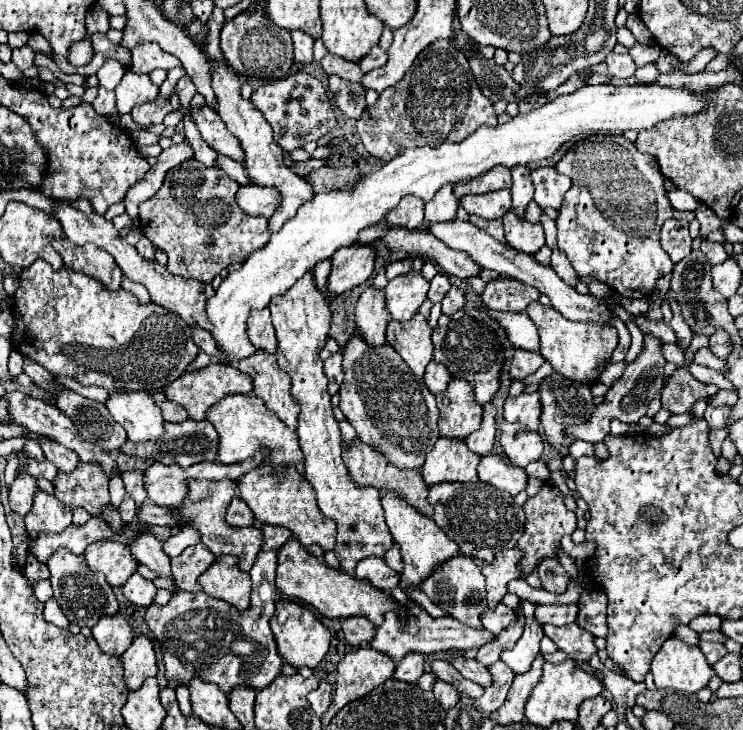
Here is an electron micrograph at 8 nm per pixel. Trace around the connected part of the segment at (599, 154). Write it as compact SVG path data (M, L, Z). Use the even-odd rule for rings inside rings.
M590 135L588 139L576 141L556 163L556 171L572 179L572 187L564 197L564 207L560 209L560 219L556 219L558 249L568 257L576 273L596 277L616 289L622 297L646 297L654 289L656 279L670 273L674 267L668 253L660 247L658 235L662 223L672 217L692 221L696 219L694 211L676 211L670 205L660 165L652 155L642 155L642 151L638 151L624 135Z

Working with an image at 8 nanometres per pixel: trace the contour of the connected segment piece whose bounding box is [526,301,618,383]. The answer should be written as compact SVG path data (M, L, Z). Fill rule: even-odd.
M538 301L530 303L526 307L526 313L534 319L538 333L540 333L540 345L542 345L542 357L564 377L580 381L580 383L588 383L594 381L598 377L598 373L594 371L600 363L604 363L612 351L618 345L618 335L616 331L606 331L600 329L598 325L590 325L590 323L573 322L564 319L558 311L552 306L544 306ZM568 327L568 329L566 329ZM568 337L568 339L566 339Z

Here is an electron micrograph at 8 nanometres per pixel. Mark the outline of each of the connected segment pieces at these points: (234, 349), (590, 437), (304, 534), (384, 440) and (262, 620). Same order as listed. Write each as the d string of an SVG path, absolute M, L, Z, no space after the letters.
M608 83L608 85L586 85L586 87L580 87L580 91L574 91L572 95L562 95L560 99L548 101L546 105L542 105L538 109L532 109L526 115L516 115L504 125L496 125L496 127L484 125L460 143L442 143L440 147L412 147L412 149L400 153L398 157L394 157L384 167L374 169L372 173L364 175L364 179L358 183L358 187L354 191L342 189L342 191L328 191L328 193L314 195L314 199L304 203L304 207L300 207L296 217L290 219L288 223L284 223L284 227L276 235L272 235L270 241L260 251L254 251L246 259L246 263L242 265L240 271L230 271L228 277L222 281L222 285L216 289L216 295L212 299L208 299L206 313L208 313L208 321L212 323L210 333L218 343L218 351L232 363L238 363L240 359L250 357L252 351L256 351L256 347L250 343L248 333L246 333L246 319L248 319L250 311L268 307L272 295L280 295L286 289L290 289L296 283L296 279L300 279L318 261L330 259L340 247L352 245L356 241L358 233L364 227L370 227L370 225L382 221L386 217L386 213L392 207L396 207L398 201L404 195L416 195L424 201L430 201L432 195L444 183L458 183L458 181L472 179L476 175L486 173L488 169L492 169L496 165L514 167L514 165L520 165L520 163L546 159L546 157L554 155L556 149L564 141L568 141L576 135L590 135L590 133L602 133L602 131L604 133L622 133L626 129L644 131L644 129L652 129L656 123L666 121L666 119L698 115L700 111L704 111L704 107L708 105L708 99L714 91L716 89L694 91L690 87L668 87L668 85L658 85L658 83L648 83L648 85L644 85L644 83L636 83L636 85L612 85L612 83Z
M646 333L644 335L644 347L642 347L640 355L630 365L626 365L622 377L612 383L612 387L604 395L604 401L596 405L596 411L592 411L592 419L588 419L588 423L568 427L568 431L564 435L568 435L570 439L582 439L582 441L596 443L596 441L602 441L604 435L610 433L612 417L620 419L622 423L636 423L642 415L646 415L650 401L662 389L662 383L664 383L666 359L662 355L662 345L664 345L662 339L654 337L652 333Z
M258 467L256 471L250 471L248 475L244 475L244 479L240 479L238 489L240 489L238 497L244 499L244 503L252 509L254 517L260 523L290 529L300 539L302 545L318 543L324 551L334 547L336 523L322 515L310 483L304 477L300 479L300 473L296 469L288 469L288 473L282 477L272 477L268 467Z
M358 331L344 347L340 409L356 429L358 439L380 451L388 463L400 469L422 469L424 453L431 451L440 437L440 411L424 381L412 373L412 369L388 343L374 349L364 343Z
M260 551L258 553L258 559L256 559L256 563L252 565L252 569L250 569L250 577L252 577L252 595L250 595L250 607L246 609L246 611L228 611L232 617L222 617L222 611L226 611L226 609L222 609L222 607L226 607L226 603L222 605L222 599L214 599L214 597L208 597L206 593L186 593L186 591L176 591L174 595L172 595L172 599L166 603L166 605L150 605L148 609L146 609L146 625L148 625L148 629L154 633L154 637L156 637L156 641L160 643L160 651L162 651L162 659L164 659L164 667L166 667L166 677L168 677L168 681L174 685L174 687L178 687L178 685L188 685L190 683L190 679L194 679L194 677L198 677L198 679L204 679L204 681L212 681L212 683L216 683L226 695L230 695L230 691L232 691L232 687L252 687L252 689L256 689L256 691L260 691L262 687L268 687L280 673L282 673L282 665L284 665L284 661L280 659L280 651L278 651L278 647L276 647L276 639L274 639L274 635L272 635L272 631L270 631L270 625L268 625L268 621L270 621L270 617L274 615L274 603L276 603L276 551Z

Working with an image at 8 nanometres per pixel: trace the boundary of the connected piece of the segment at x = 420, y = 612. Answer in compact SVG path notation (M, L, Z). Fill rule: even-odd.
M412 607L408 609L410 615L414 615L412 623L400 625L396 613L386 613L384 623L376 629L376 637L372 641L372 647L378 649L380 653L386 653L388 657L392 657L394 661L400 661L404 655L408 653L422 653L422 655L430 655L434 651L446 651L446 649L478 649L484 643L492 641L494 635L490 631L484 629L472 629L462 625L460 621L452 619L452 617L444 617L444 619L432 619L422 607Z

